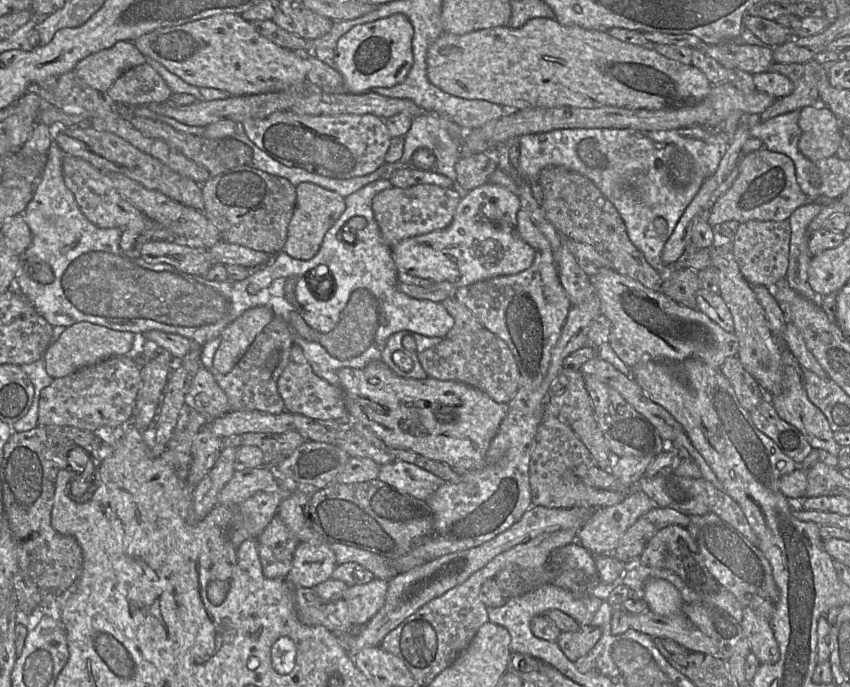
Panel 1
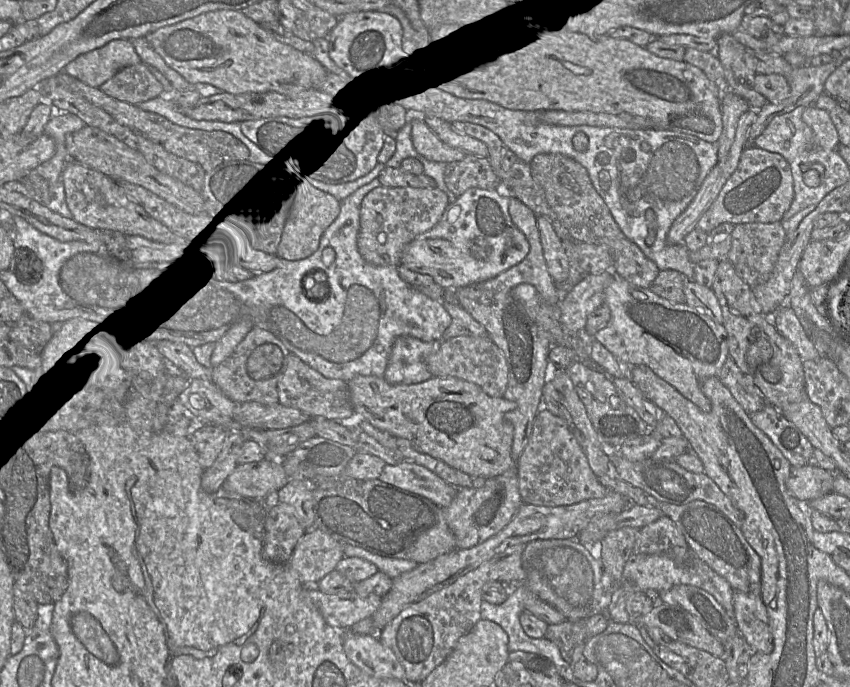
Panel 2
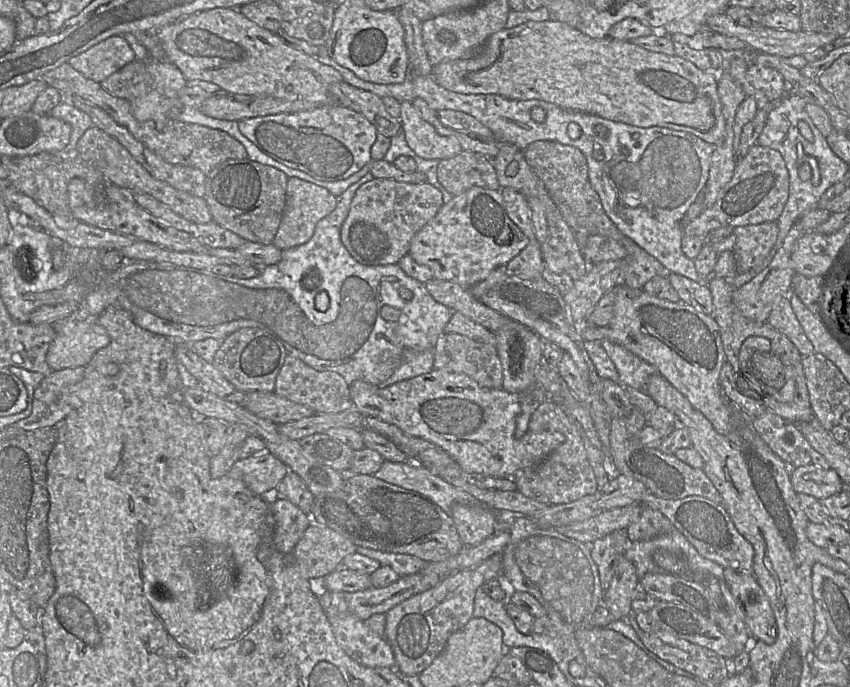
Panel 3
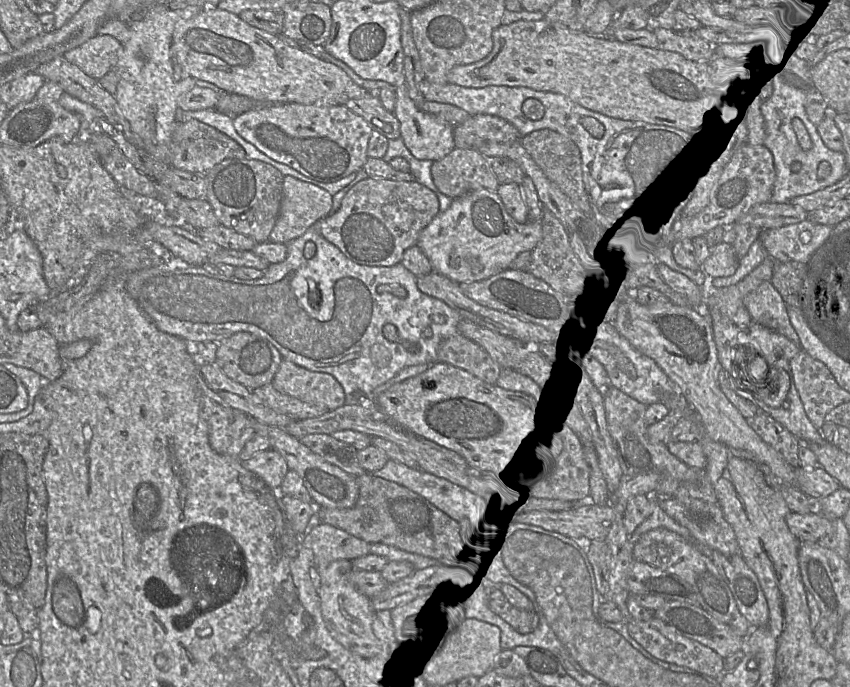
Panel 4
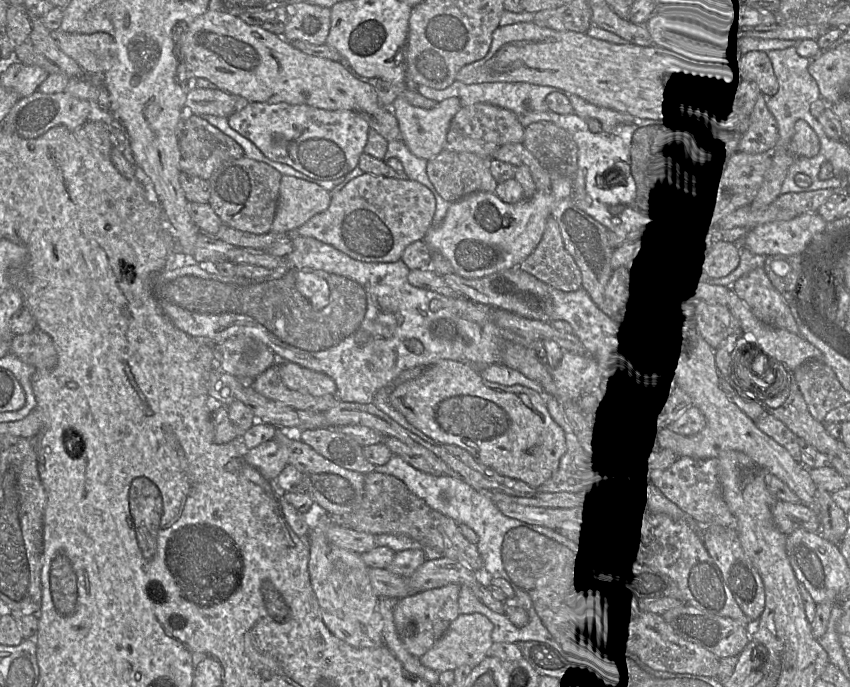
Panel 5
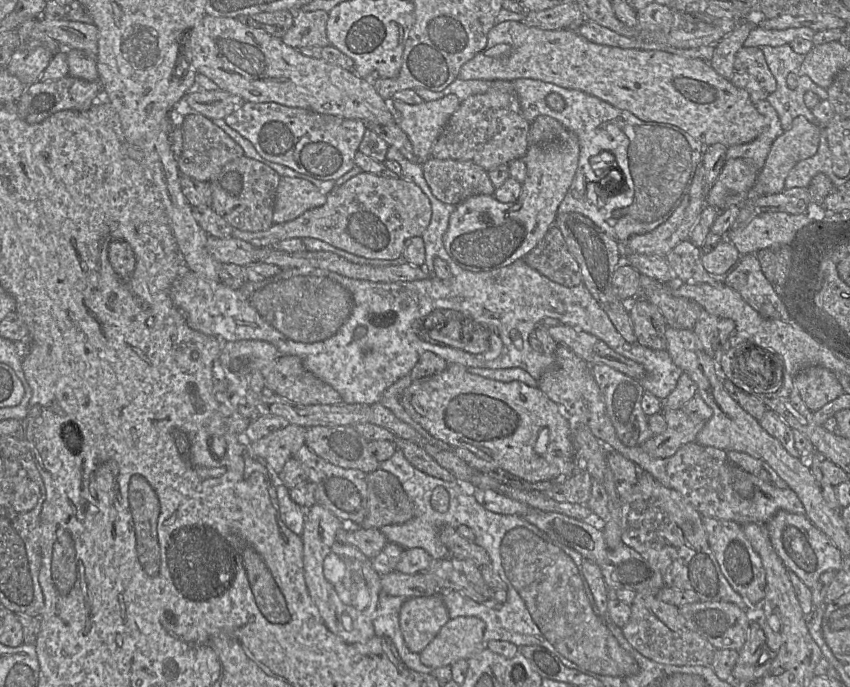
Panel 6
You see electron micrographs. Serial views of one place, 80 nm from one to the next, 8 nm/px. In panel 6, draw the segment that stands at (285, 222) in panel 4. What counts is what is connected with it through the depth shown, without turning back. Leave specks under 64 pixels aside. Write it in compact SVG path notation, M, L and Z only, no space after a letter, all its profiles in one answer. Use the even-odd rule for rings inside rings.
M281 177L277 188L273 223L291 221L307 210L322 206L327 195L322 194L312 183L290 177Z

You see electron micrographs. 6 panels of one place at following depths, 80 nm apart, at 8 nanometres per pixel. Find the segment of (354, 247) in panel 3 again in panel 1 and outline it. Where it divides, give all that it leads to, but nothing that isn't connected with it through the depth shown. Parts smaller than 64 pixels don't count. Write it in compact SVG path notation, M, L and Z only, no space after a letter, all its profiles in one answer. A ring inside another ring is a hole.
M416 185L409 188L387 188L380 191L372 201L372 210L383 242L393 248L400 241L428 234L448 227L464 192L454 187L437 185Z

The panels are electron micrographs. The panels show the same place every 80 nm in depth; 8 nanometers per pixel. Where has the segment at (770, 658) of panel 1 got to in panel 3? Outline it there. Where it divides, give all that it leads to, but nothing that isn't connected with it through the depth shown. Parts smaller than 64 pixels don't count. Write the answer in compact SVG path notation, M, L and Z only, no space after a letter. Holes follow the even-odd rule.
M724 568L723 579L752 640L760 640L766 644L774 643L777 635L775 618L768 598L753 573Z

